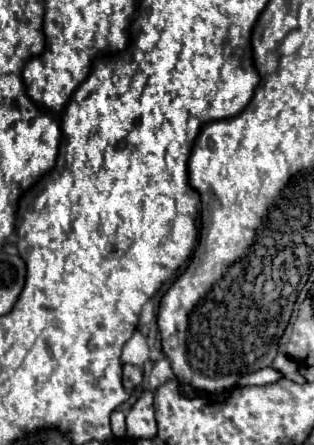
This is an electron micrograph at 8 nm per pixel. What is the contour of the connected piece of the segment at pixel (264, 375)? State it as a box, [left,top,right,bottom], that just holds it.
[239,368,283,386]

